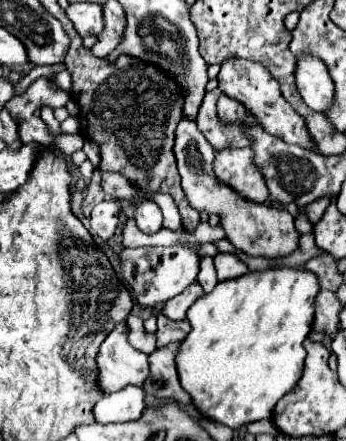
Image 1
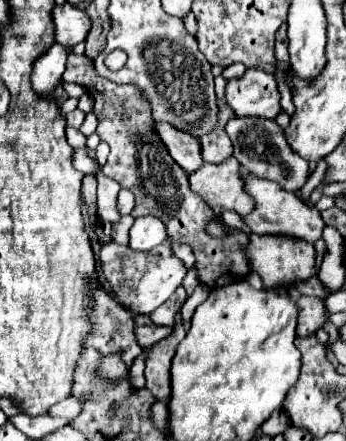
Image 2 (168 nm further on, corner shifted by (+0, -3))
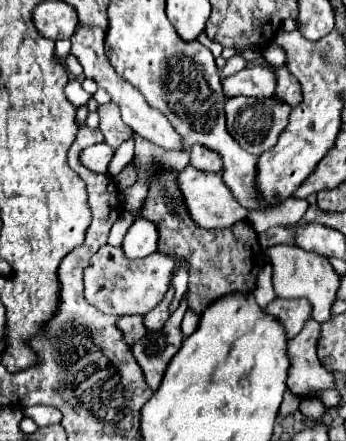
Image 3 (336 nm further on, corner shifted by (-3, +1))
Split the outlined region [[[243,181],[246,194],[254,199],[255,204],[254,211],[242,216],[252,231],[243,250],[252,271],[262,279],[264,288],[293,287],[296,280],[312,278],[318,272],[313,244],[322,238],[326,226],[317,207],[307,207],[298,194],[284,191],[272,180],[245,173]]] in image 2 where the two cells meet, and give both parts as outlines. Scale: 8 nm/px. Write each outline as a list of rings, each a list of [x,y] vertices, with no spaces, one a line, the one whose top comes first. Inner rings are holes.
[[[245,173],[243,176],[246,194],[254,199],[254,211],[242,216],[252,233],[291,235],[293,238],[304,239],[314,244],[322,238],[322,231],[326,226],[317,207],[307,207],[296,193],[281,189],[280,184],[272,180],[263,180],[260,176]]]
[[[251,233],[243,250],[252,271],[262,279],[264,288],[267,289],[278,286],[293,287],[296,280],[310,279],[318,272],[313,244],[291,235]]]

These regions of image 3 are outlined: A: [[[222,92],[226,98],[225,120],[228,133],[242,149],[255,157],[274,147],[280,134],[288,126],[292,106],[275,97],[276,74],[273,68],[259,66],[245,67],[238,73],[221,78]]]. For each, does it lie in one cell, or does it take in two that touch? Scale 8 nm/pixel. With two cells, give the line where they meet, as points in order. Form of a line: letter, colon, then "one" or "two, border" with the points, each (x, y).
A: two, border (274, 96), (259, 98), (239, 94), (226, 98)

